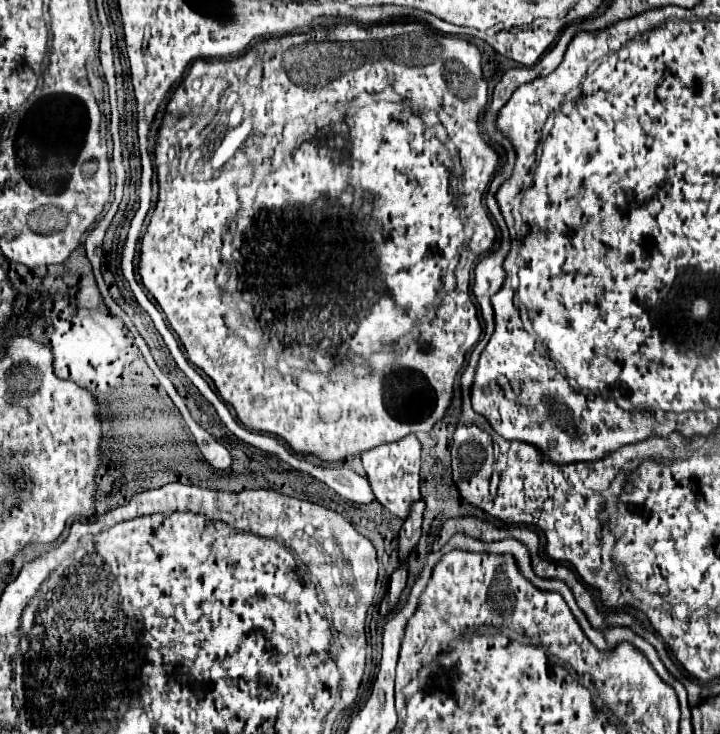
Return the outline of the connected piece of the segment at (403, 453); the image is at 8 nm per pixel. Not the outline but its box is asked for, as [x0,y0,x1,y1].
[361,435,421,519]

